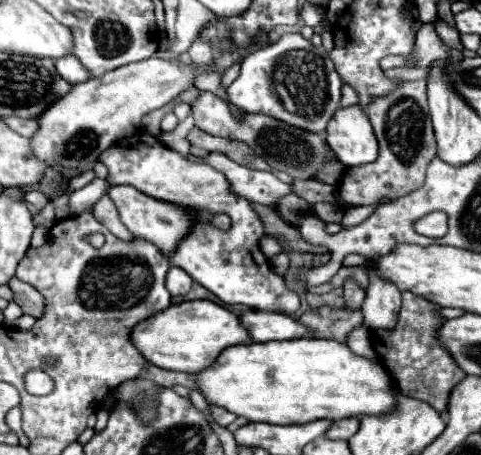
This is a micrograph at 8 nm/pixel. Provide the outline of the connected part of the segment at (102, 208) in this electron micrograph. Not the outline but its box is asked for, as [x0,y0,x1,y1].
[93,195,133,241]

